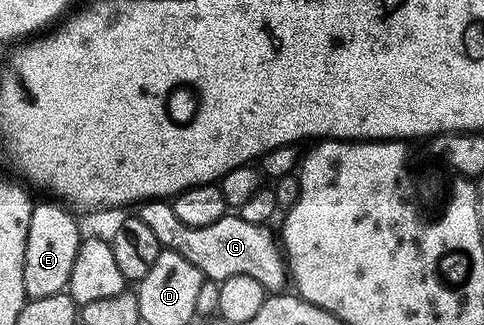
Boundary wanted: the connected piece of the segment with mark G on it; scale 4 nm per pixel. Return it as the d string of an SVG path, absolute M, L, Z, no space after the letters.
M149 200L139 205L138 219L146 222L150 230L154 230L161 249L182 254L186 262L191 262L193 266L198 266L198 270L202 270L205 280L223 282L245 276L254 278L254 282L262 282L269 294L276 294L284 287L289 287L288 265L277 237L276 240L272 237L271 227L254 226L239 214L226 215L222 222L214 222L214 226L186 226L186 222L182 222L178 214L174 214L171 203L162 200Z

